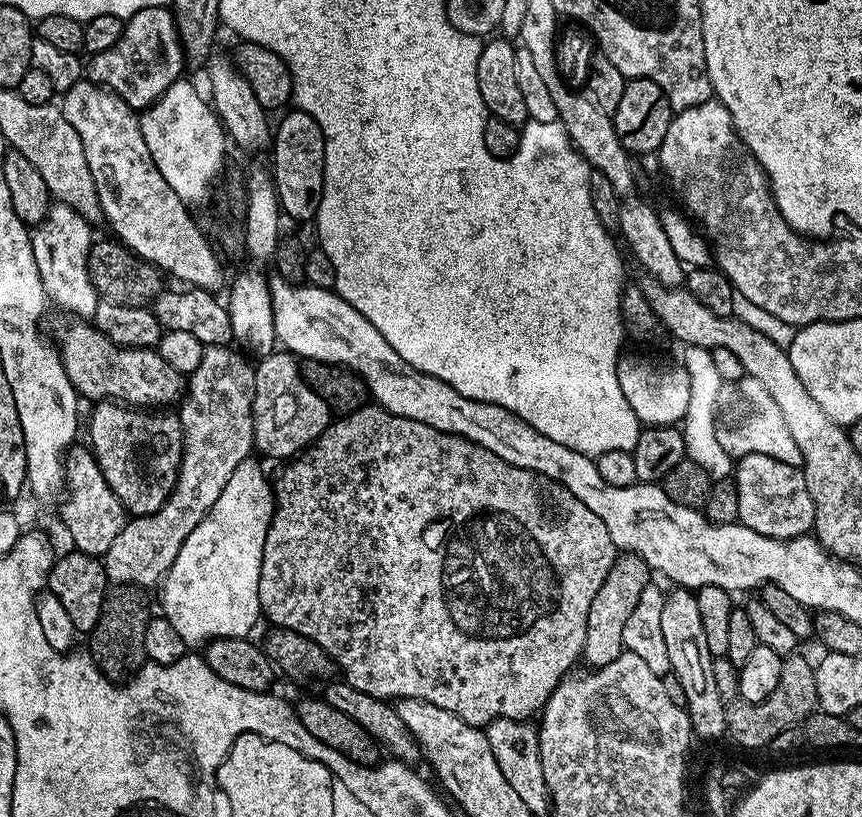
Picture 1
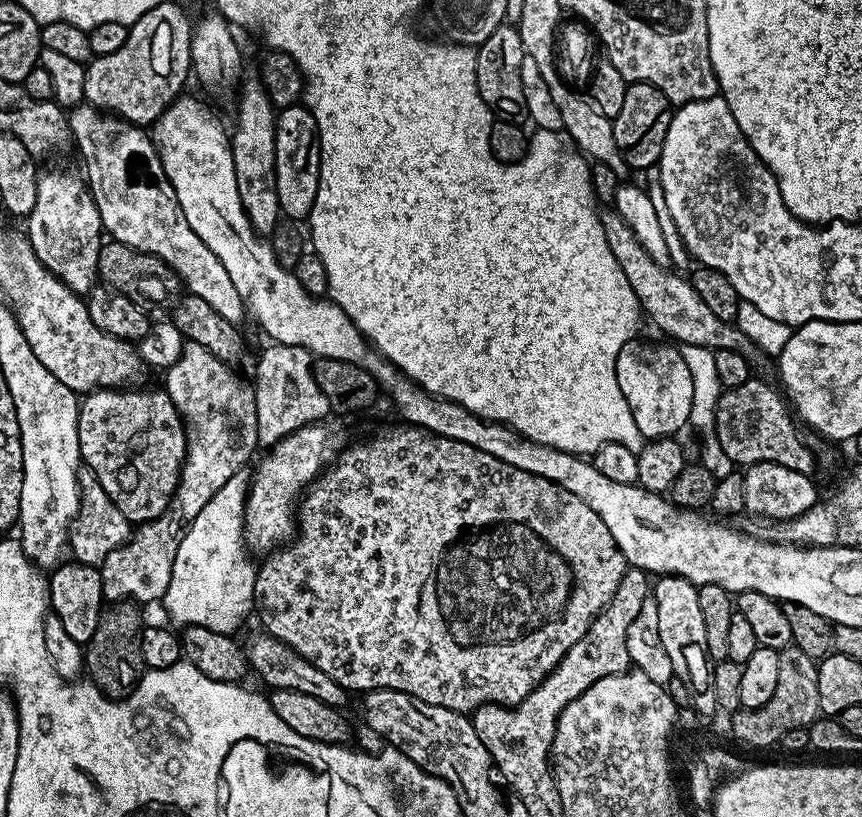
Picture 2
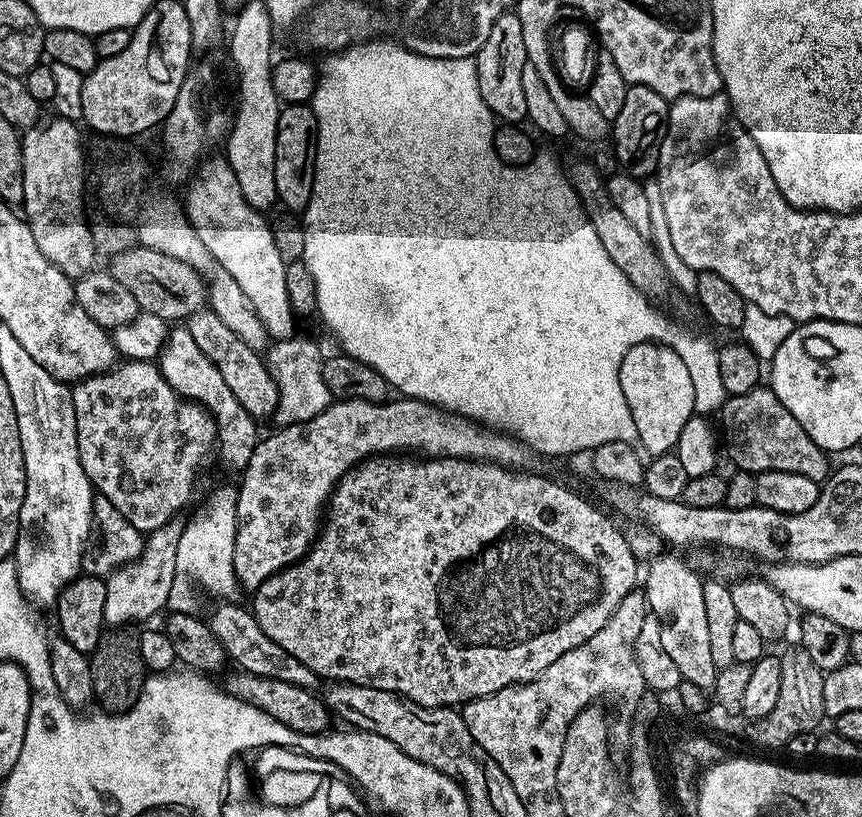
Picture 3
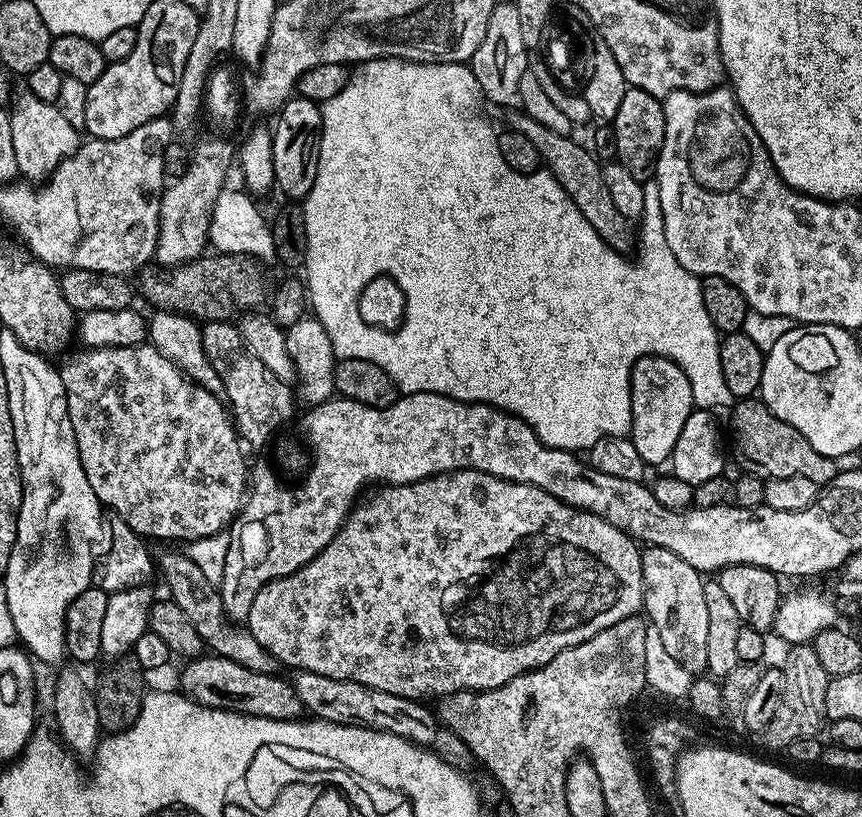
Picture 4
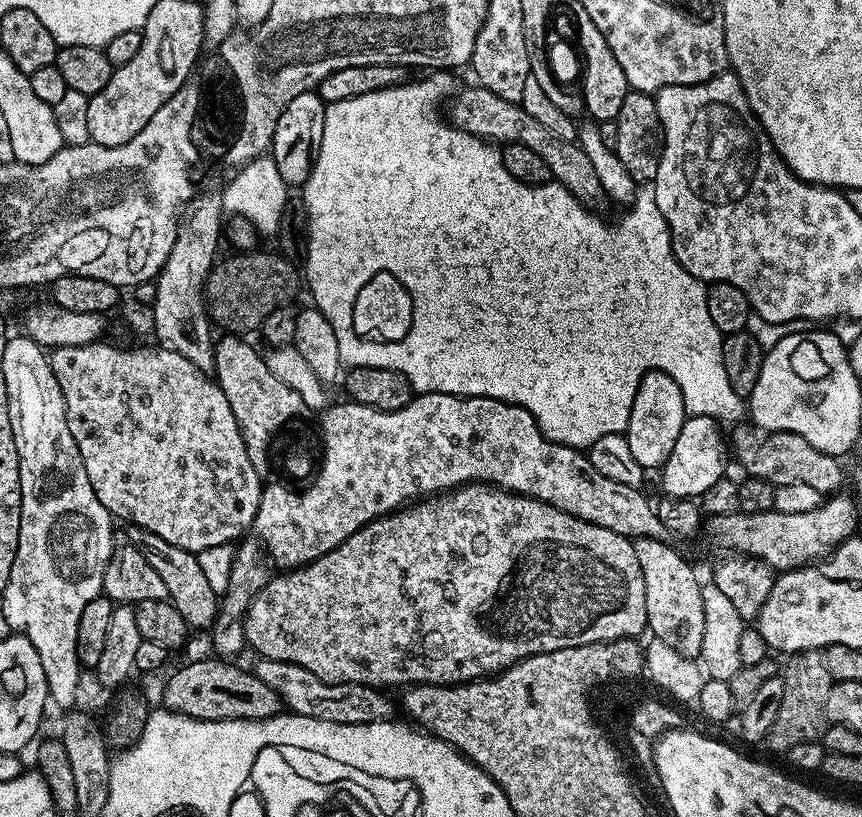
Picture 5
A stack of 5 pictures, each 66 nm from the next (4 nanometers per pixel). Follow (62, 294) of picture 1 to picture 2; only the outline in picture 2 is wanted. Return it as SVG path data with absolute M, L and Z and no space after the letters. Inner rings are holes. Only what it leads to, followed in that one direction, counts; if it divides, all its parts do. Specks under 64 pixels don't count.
M44 172L36 177L38 182L38 198L34 198L34 210L26 217L26 235L34 254L58 277L70 290L87 294L98 284L98 258L102 247L102 218L98 214L98 206L92 201L92 193L88 191L85 177L71 176L68 172Z

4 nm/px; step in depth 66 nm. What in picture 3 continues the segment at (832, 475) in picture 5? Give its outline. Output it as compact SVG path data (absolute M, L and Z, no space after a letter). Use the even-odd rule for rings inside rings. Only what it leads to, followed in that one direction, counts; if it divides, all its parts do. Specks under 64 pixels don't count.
M757 386L744 394L729 395L719 410L718 419L723 451L737 463L739 471L755 474L786 470L790 474L803 474L818 485L823 485L828 479L829 453L819 448L814 438L810 438L810 434L798 426L798 418L794 418L794 414L790 414L790 410L778 402L771 387Z

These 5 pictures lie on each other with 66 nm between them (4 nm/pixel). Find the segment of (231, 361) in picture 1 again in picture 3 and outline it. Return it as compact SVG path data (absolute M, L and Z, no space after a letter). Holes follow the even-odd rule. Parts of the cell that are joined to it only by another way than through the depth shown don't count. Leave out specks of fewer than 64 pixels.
M176 326L168 333L168 339L164 342L164 349L158 357L160 372L170 382L170 386L185 400L192 400L195 404L200 404L212 416L212 421L216 423L216 448L220 460L228 468L242 470L250 462L250 454L254 454L258 433L256 433L257 417L251 416L234 398L230 386L218 374L218 366L202 354L202 349L194 342L190 330L186 326ZM177 518L166 522L166 526L158 526L158 530L147 533L144 538L144 549L138 559L122 565L116 571L108 573L104 580L106 586L106 610L104 622L112 628L132 626L135 620L148 620L163 613L173 599L172 587L178 574L178 538L182 538L185 521Z

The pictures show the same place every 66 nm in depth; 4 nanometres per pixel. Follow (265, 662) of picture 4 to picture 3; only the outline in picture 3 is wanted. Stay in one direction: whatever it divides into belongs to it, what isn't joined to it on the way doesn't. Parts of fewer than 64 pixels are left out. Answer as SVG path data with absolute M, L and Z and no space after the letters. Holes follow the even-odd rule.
M220 602L209 616L206 616L211 632L222 642L223 648L228 654L229 661L243 672L257 674L258 677L275 678L278 681L290 682L291 685L303 688L317 689L320 678L316 673L298 662L292 654L283 650L282 646L267 638L256 617L247 607L239 608L236 602Z

